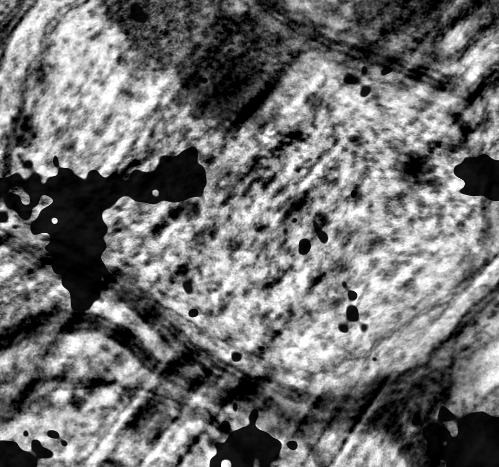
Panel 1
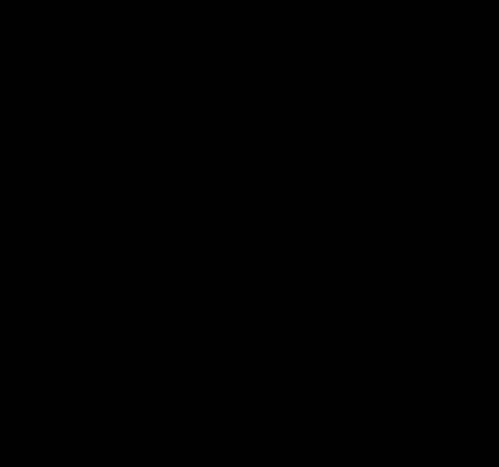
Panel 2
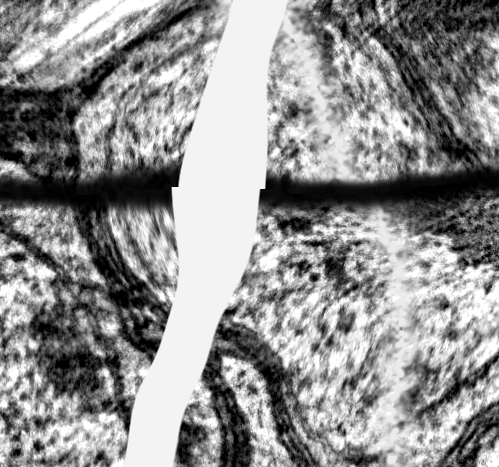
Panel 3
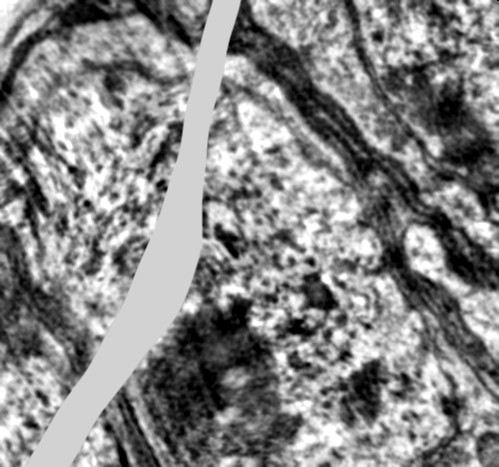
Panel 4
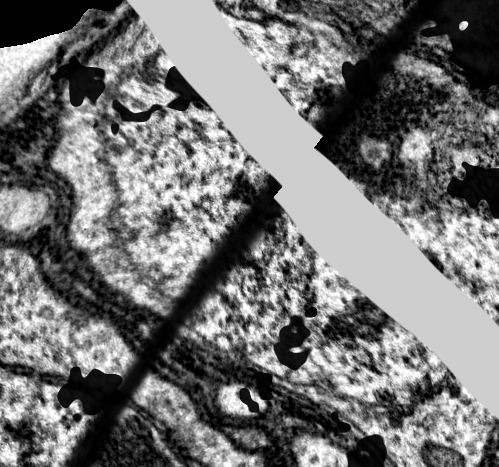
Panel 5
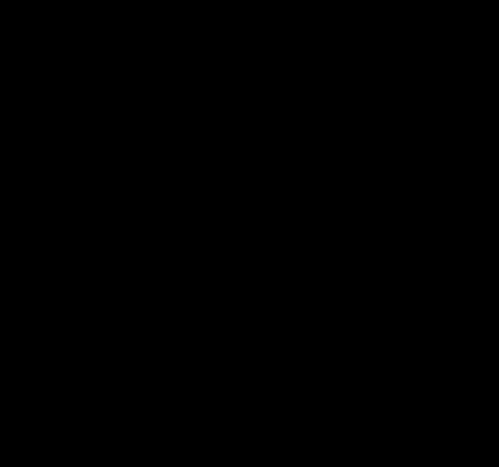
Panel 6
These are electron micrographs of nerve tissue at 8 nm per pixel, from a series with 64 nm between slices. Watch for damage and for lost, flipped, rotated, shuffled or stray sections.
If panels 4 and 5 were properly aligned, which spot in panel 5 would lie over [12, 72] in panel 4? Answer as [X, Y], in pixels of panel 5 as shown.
[90, 57]

